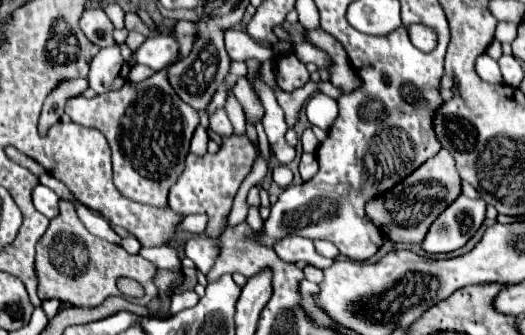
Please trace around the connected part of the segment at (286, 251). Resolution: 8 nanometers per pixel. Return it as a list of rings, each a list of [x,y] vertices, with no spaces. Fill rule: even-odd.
[[[284,236],[282,240],[278,240],[278,242],[274,244],[274,250],[276,250],[276,254],[280,254],[280,258],[282,258],[284,262],[310,262],[312,266],[322,268],[322,270],[328,268],[328,266],[332,266],[332,260],[320,256],[320,254],[314,250],[312,240],[308,240],[308,238]]]

